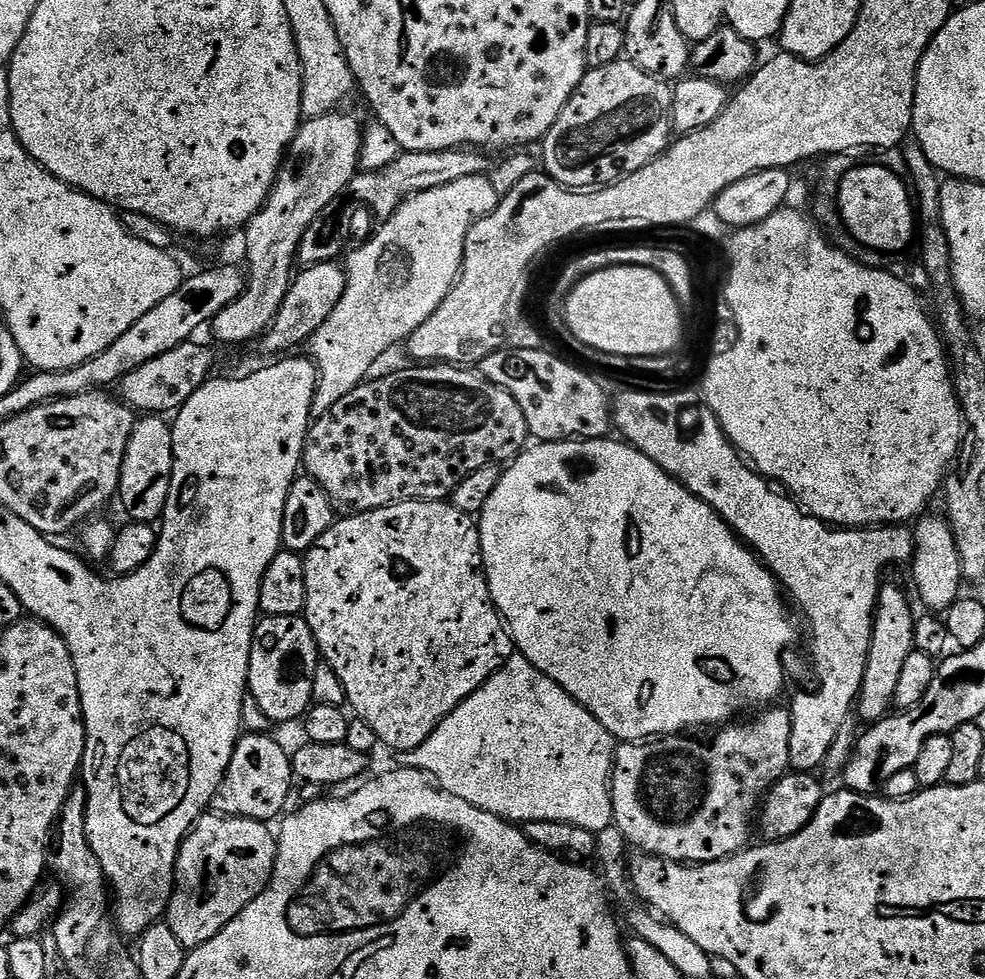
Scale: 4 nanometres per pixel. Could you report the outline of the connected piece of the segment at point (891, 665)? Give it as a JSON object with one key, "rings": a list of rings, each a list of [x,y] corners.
{"rings":[[[881,583],[880,592],[876,595],[876,614],[872,618],[872,637],[870,638],[870,650],[866,658],[866,670],[864,671],[864,681],[860,687],[860,695],[854,705],[855,711],[860,712],[864,722],[875,722],[883,720],[889,715],[892,699],[897,699],[900,690],[900,679],[902,678],[902,666],[906,666],[906,658],[914,651],[915,626],[917,613],[912,613],[912,604],[908,601],[908,596],[896,584]]]}

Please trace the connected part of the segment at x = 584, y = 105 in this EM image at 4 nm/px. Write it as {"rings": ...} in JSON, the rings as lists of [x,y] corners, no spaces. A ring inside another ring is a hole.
{"rings":[[[627,58],[588,68],[558,122],[544,135],[543,171],[573,190],[592,190],[642,170],[673,143],[669,81],[643,72]]]}

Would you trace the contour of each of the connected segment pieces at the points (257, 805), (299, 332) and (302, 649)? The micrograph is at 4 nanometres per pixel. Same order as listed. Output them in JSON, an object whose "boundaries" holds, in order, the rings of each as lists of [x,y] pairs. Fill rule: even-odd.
{"boundaries":[[[[256,732],[248,736],[247,733],[241,735],[236,744],[224,781],[216,792],[214,808],[217,813],[226,816],[272,822],[272,819],[275,821],[289,807],[288,795],[292,796],[294,792],[292,784],[294,785],[294,777],[291,755],[287,751],[284,753],[283,746],[274,737],[259,736]]],[[[326,261],[310,265],[300,270],[302,272],[295,273],[286,294],[286,302],[282,302],[282,310],[278,310],[272,327],[262,337],[262,345],[264,344],[266,351],[284,354],[289,350],[299,349],[296,347],[300,343],[303,345],[305,342],[311,341],[318,326],[322,326],[322,322],[326,322],[326,318],[330,318],[330,314],[334,314],[334,306],[338,306],[338,302],[342,300],[342,294],[346,290],[348,281],[347,271],[341,265],[339,268],[338,265],[340,264]]],[[[303,615],[264,616],[252,634],[252,653],[248,663],[248,692],[272,720],[296,720],[313,703],[314,670],[322,657],[316,639]]]]}

